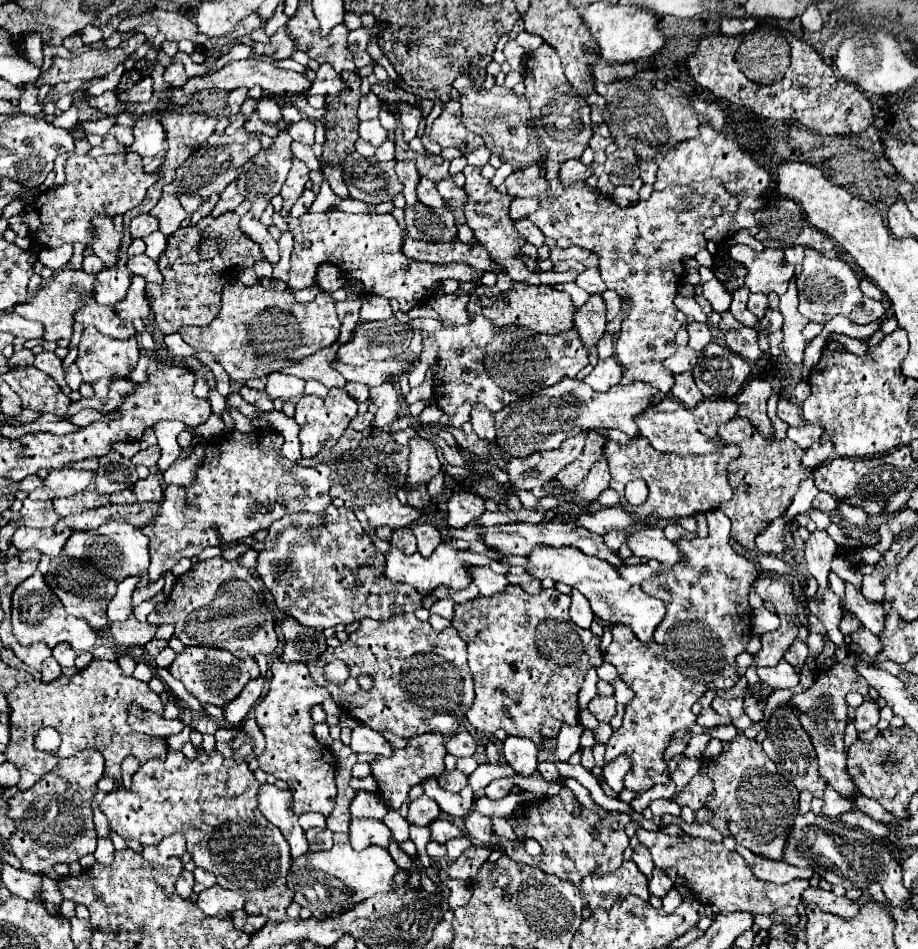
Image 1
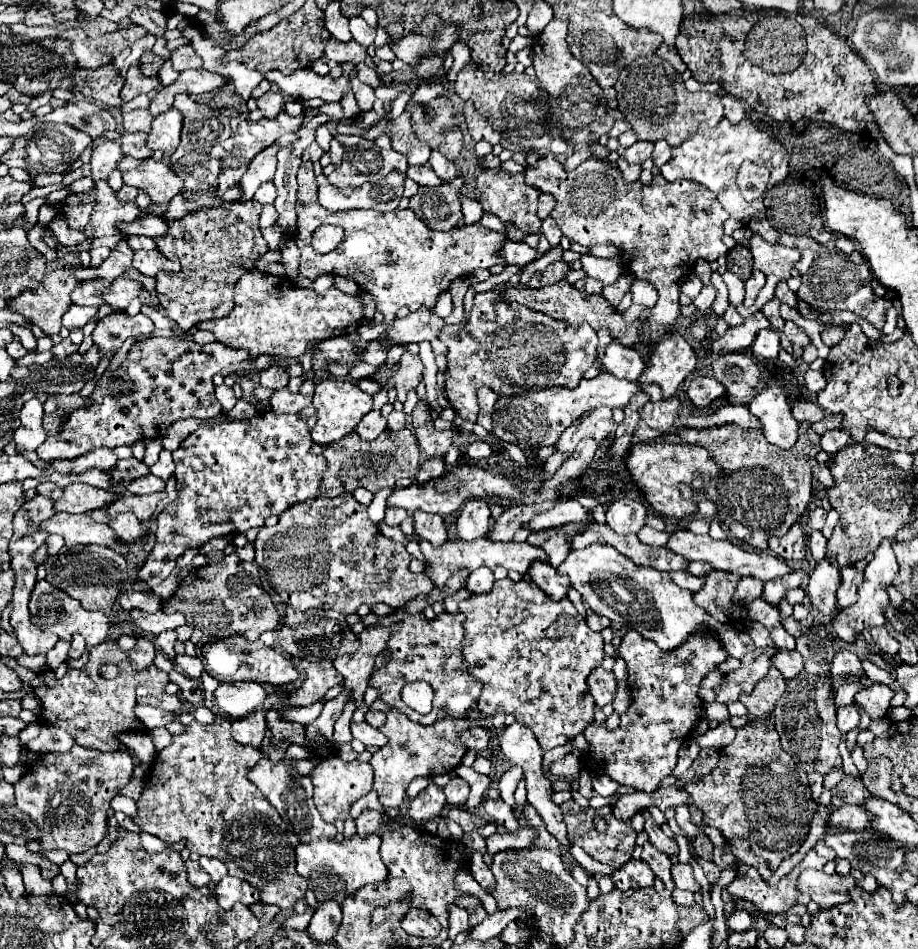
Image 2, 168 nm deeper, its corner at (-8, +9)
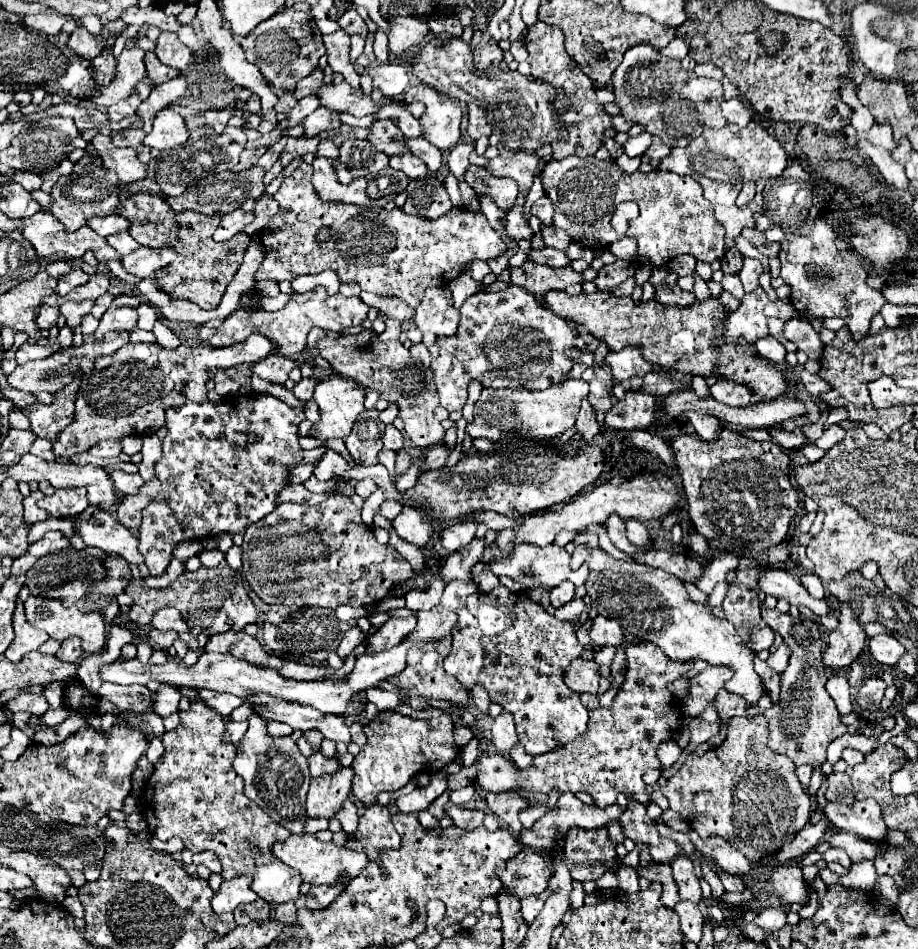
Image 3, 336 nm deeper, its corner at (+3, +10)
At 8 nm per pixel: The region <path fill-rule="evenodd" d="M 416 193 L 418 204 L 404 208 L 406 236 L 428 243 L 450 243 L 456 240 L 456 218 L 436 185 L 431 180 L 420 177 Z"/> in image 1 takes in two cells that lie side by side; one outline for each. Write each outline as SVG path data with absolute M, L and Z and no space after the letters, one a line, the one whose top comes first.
M420 177L416 193L418 203L423 204L428 208L438 209L447 206L446 200L441 197L436 185L425 177Z
M418 203L404 208L406 236L420 242L450 243L457 239L458 225L448 206L428 208Z

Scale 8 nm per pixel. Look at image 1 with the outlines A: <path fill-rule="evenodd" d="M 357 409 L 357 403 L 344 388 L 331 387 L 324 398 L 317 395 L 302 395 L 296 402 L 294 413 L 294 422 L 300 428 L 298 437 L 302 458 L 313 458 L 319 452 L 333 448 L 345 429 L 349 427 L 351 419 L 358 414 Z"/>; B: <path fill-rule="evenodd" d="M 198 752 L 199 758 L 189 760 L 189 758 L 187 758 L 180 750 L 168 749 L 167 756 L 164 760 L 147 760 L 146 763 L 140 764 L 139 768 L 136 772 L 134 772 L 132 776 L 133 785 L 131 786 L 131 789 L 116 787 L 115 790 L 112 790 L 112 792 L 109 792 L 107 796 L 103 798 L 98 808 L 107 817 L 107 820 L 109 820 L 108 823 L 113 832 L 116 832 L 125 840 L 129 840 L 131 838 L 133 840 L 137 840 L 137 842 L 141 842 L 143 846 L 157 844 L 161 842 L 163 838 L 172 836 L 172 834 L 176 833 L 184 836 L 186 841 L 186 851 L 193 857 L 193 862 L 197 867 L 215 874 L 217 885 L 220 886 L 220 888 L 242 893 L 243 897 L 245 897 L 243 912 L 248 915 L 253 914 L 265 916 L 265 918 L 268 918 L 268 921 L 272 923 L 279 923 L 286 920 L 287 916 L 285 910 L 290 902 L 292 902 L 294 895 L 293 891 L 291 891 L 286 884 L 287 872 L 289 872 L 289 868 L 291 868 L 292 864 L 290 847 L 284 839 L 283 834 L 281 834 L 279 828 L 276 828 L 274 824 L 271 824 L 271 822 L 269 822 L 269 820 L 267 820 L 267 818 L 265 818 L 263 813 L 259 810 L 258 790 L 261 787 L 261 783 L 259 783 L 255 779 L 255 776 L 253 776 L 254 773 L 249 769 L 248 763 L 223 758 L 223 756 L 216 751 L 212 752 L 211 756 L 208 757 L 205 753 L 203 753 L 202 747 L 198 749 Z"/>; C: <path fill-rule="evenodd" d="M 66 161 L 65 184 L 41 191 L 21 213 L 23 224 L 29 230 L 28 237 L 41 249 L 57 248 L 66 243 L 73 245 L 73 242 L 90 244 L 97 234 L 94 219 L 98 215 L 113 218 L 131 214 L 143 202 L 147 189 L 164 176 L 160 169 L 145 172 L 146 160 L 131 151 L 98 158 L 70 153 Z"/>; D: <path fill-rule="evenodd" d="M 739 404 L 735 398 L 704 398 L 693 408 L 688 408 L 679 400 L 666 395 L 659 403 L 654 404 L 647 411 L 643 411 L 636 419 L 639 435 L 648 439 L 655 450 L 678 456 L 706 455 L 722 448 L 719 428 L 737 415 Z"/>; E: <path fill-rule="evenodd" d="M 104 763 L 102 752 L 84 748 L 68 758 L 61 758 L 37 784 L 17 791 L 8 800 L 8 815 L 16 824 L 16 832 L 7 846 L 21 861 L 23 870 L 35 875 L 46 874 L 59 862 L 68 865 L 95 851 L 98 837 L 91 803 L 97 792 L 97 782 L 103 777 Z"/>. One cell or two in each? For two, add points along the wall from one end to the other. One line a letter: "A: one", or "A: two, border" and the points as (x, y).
A: one
B: one
C: one
D: one
E: one

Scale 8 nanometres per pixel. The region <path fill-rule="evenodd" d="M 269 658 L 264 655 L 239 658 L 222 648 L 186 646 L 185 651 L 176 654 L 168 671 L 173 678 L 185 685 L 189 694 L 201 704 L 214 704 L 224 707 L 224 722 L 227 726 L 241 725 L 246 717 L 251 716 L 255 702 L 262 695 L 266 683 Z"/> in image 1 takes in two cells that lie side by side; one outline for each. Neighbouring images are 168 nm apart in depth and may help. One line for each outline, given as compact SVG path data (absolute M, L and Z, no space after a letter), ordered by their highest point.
M186 646L184 652L176 654L168 671L171 672L173 678L180 680L187 692L195 696L201 704L222 707L235 700L246 684L260 675L260 668L255 657L239 658L222 648L203 646Z
M264 655L255 657L260 668L260 675L254 680L250 680L243 688L239 696L232 700L227 706L224 706L224 722L227 726L236 727L241 725L246 717L251 716L255 702L257 702L262 695L264 685L266 683L266 672L269 667L269 658Z

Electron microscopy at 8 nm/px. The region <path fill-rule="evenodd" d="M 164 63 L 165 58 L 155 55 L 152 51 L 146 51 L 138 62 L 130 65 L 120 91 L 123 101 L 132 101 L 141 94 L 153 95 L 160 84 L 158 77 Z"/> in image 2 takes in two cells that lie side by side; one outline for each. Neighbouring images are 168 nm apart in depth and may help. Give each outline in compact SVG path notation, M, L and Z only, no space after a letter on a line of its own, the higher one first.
M146 51L145 54L138 59L139 68L143 75L158 79L161 66L165 63L165 58L159 55L155 55L152 51Z
M135 62L127 70L120 97L124 102L129 102L141 94L153 95L158 89L159 84L160 80L143 75L139 68L139 62Z

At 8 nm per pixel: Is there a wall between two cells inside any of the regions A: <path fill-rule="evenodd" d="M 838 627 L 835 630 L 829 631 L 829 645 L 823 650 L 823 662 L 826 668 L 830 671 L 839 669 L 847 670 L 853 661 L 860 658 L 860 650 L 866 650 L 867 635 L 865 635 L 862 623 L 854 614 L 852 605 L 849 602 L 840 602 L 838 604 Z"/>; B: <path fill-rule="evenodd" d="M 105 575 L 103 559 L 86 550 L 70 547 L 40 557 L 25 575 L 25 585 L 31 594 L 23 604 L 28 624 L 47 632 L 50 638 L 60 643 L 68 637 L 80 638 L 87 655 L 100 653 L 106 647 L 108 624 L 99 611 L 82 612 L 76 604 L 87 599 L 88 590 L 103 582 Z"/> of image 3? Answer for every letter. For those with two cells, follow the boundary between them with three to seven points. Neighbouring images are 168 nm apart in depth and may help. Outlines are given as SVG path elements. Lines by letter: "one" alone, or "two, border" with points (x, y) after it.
A: one
B: two, border (31, 595), (44, 598), (54, 597), (66, 607), (75, 605)

